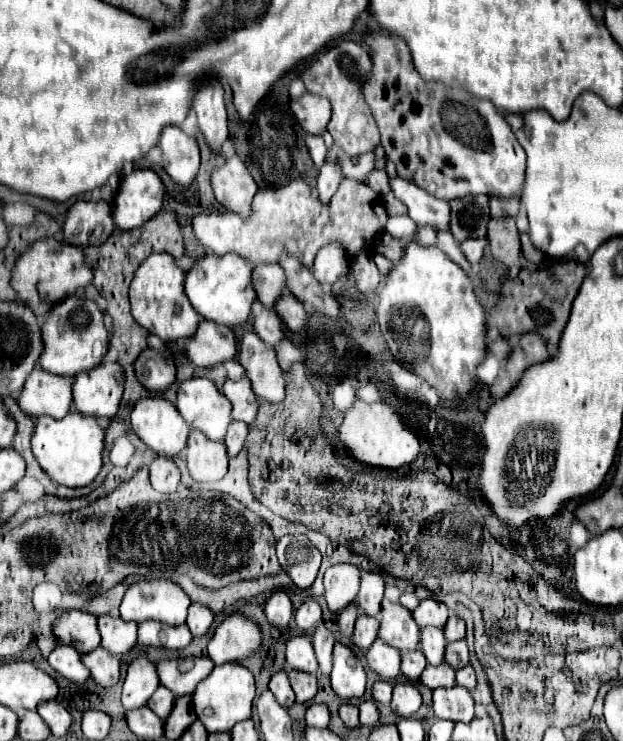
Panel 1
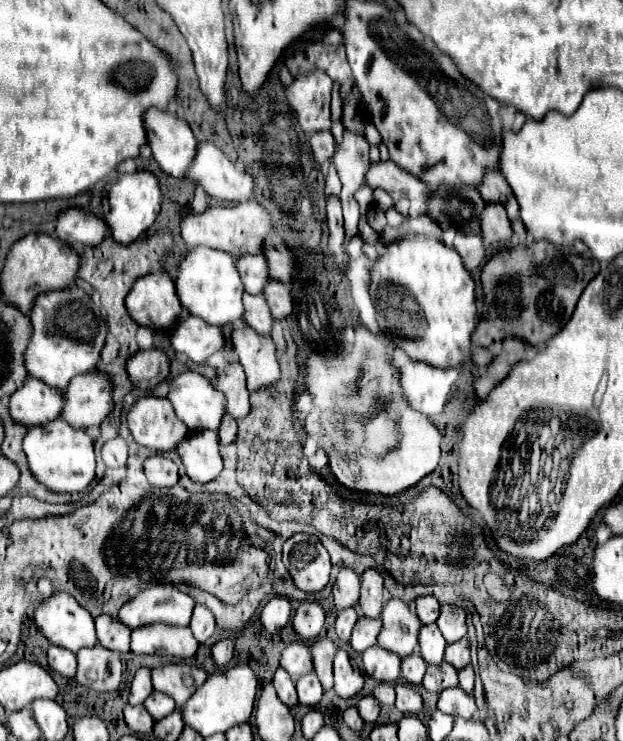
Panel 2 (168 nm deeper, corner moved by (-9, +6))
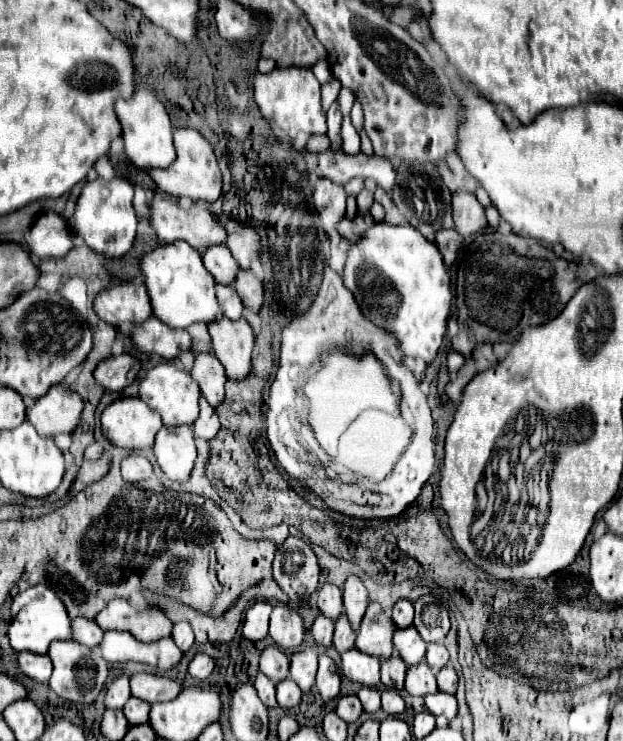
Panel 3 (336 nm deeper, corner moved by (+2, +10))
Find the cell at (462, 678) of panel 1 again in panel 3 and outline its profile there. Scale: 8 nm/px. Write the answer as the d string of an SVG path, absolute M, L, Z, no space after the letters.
M447 665L445 669L441 669L437 673L437 687L443 693L451 693L451 695L455 693L455 689L457 689L457 673L455 673L455 669L451 665Z

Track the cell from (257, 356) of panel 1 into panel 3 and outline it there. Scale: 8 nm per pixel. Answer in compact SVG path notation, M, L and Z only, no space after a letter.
M217 317L209 323L209 335L215 357L225 367L229 379L243 379L251 369L251 351L255 335L251 325L241 317L239 321L229 321L227 317Z

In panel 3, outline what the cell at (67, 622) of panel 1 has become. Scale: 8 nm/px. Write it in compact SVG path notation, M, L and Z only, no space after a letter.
M33 585L13 597L11 603L11 621L9 621L9 643L11 649L21 653L21 651L31 651L31 653L47 653L49 643L57 639L69 639L69 623L71 619L65 613L65 605L61 599L55 595L45 585Z

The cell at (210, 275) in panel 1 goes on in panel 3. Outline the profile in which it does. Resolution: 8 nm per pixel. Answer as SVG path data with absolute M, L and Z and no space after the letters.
M173 241L169 245L157 247L141 257L141 273L145 277L145 287L149 291L153 315L173 329L185 329L197 321L213 321L217 317L219 305L213 293L213 277L209 277L203 267L201 255L185 241Z

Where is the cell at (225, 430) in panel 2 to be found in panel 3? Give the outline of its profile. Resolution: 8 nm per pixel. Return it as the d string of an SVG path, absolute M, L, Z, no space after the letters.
M201 397L199 399L199 417L197 417L197 421L193 423L193 433L195 433L195 437L199 437L199 439L205 439L205 441L211 441L215 435L217 435L217 431L219 431L219 419L217 419L217 413L215 413L215 409Z

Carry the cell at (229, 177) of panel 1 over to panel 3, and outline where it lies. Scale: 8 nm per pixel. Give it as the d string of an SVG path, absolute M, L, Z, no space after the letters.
M175 129L173 145L177 151L177 159L167 169L147 169L149 177L157 183L157 187L175 197L191 197L193 201L215 203L221 197L221 171L217 167L217 159L209 141L195 129Z

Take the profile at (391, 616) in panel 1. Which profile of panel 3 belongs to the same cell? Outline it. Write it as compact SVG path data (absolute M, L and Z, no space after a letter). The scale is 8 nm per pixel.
M369 603L365 617L361 621L361 627L357 631L357 639L355 639L355 649L359 649L361 653L379 657L379 659L387 659L393 655L393 633L395 633L395 625L393 621L389 621L389 617L383 613L379 603Z

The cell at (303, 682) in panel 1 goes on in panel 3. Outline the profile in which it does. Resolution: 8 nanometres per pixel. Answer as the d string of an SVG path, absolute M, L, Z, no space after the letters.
M285 679L281 683L277 683L277 703L283 709L293 709L297 707L301 701L301 689L297 689L297 685L293 685L293 681Z

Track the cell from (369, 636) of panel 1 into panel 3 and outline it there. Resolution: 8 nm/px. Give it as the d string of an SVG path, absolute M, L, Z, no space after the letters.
M341 615L337 621L335 621L335 635L333 635L333 647L339 651L339 653L345 653L349 649L353 649L353 641L355 641L355 631L351 629L349 621L345 615Z

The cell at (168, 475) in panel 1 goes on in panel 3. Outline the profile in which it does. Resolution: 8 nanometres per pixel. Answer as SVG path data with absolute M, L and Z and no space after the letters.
M129 455L121 461L121 477L127 483L139 483L153 475L151 463L141 455Z

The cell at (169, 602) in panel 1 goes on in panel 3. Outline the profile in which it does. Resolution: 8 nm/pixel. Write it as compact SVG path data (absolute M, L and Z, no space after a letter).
M115 599L103 611L99 611L95 623L103 631L107 629L127 631L137 641L145 641L145 643L153 643L163 637L169 637L173 629L171 621L163 615L161 609L147 607L145 611L135 611L135 607L131 607L123 599Z

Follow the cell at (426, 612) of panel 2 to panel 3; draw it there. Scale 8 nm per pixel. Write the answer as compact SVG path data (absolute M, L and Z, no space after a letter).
M407 599L397 601L395 607L393 607L391 619L393 619L393 623L395 623L399 629L411 627L411 625L413 625L413 603L407 601Z

